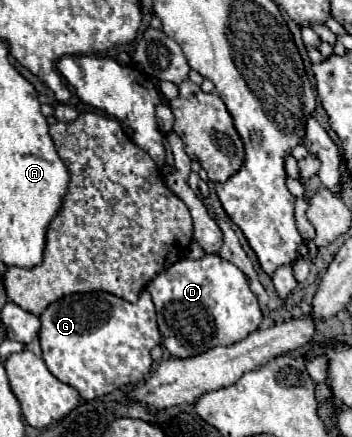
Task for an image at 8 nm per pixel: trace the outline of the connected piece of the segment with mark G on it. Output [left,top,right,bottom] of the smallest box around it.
[39,290,161,400]

